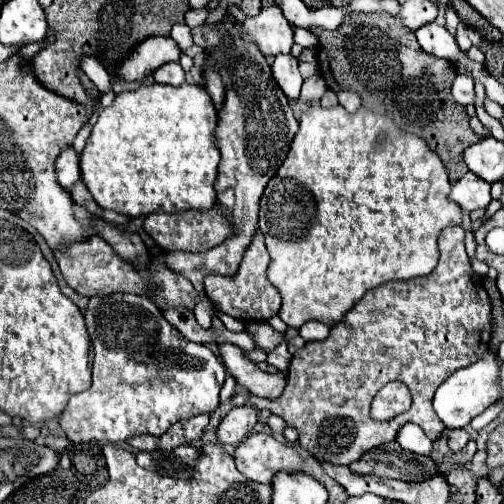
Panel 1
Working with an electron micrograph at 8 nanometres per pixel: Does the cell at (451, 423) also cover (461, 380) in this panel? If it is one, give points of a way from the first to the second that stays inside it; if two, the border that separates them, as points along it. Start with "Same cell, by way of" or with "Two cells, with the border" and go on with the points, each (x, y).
Same cell, by way of (449, 418), (452, 387)

